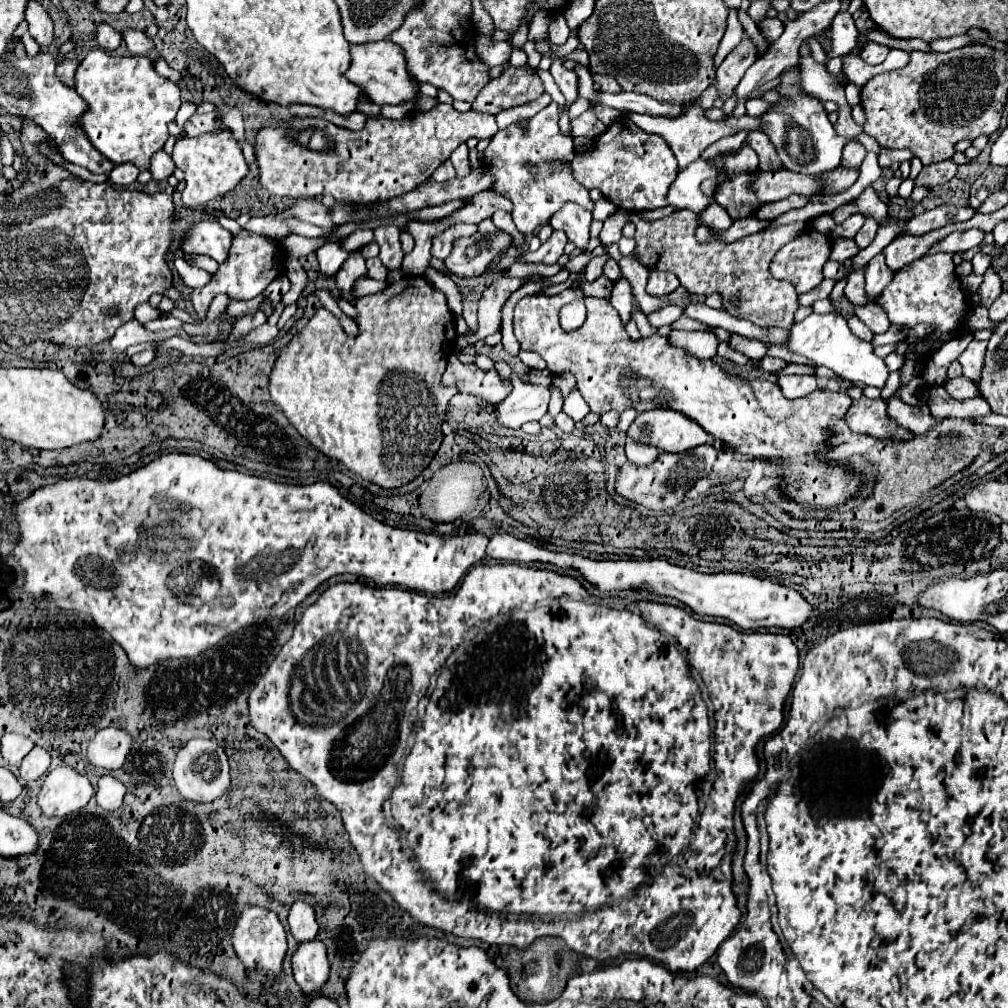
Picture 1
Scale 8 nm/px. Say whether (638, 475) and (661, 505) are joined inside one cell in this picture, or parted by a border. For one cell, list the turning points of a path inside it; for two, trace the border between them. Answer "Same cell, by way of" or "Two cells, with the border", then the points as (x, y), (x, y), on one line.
Same cell, by way of (642, 486), (639, 497)

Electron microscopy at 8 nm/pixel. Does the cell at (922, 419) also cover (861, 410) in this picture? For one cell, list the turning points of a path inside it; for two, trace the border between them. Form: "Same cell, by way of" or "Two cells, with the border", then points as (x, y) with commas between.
Two cells, with the border (888, 401), (887, 416), (899, 428), (907, 430), (914, 437)

